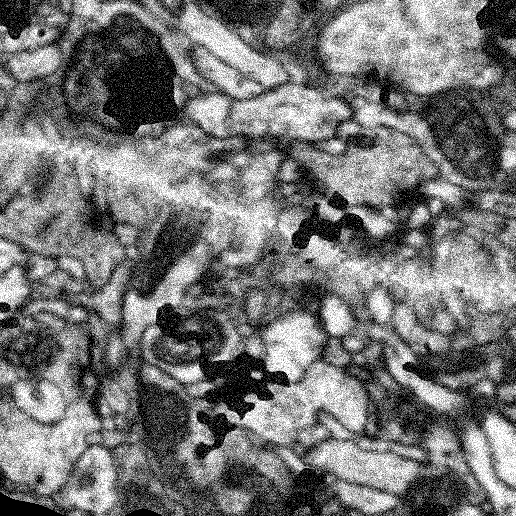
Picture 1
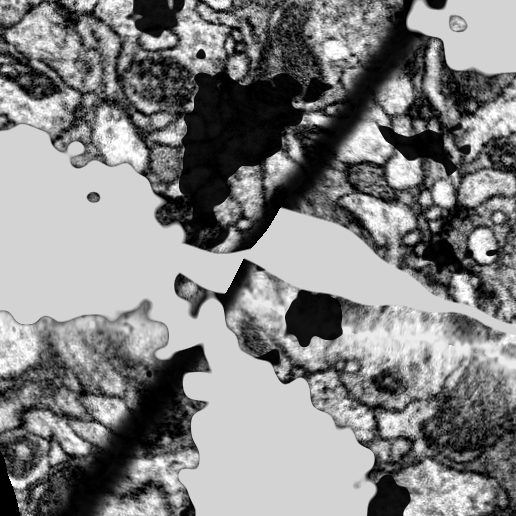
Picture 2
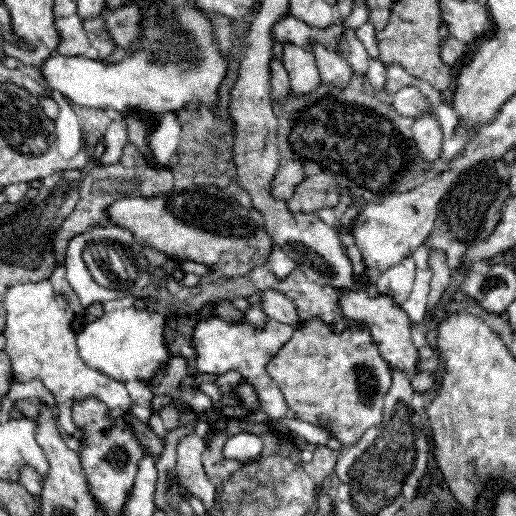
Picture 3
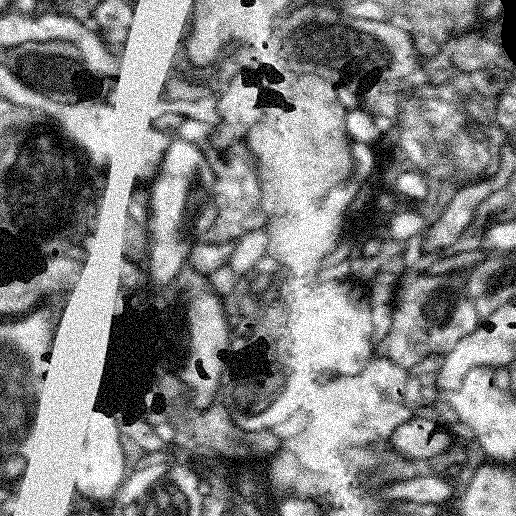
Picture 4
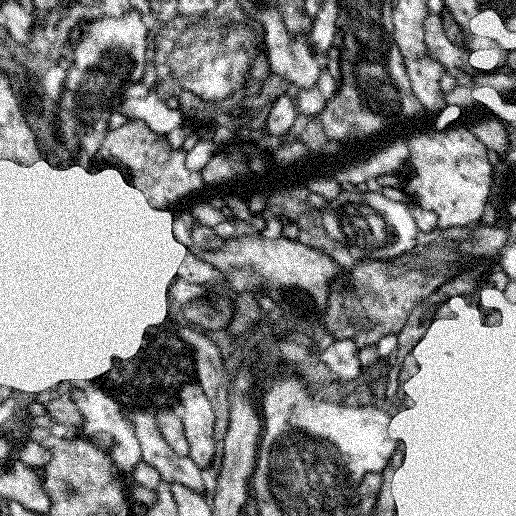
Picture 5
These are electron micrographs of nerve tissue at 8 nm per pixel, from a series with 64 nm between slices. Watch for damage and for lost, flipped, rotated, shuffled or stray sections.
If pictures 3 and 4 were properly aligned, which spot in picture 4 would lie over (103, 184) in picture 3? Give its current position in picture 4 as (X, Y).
(185, 430)

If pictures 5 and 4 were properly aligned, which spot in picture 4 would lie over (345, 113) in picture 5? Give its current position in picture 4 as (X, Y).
(417, 279)

